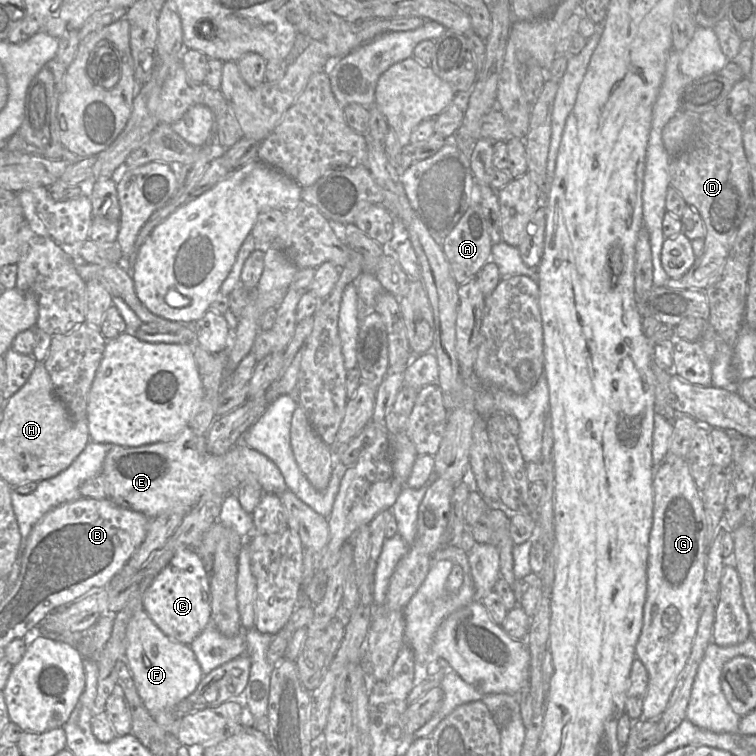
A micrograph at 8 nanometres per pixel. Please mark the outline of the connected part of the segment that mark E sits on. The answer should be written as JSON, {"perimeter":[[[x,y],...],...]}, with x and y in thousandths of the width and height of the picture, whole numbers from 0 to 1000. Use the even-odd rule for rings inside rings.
{"perimeter":[[[251,563],[243,566],[230,581],[210,583],[194,589],[165,591],[151,589],[142,599],[135,628],[146,640],[146,660],[172,675],[189,679],[197,687],[205,685],[230,671],[255,672],[272,652],[300,656],[311,652],[316,642],[327,632],[336,632],[349,652],[372,653],[378,648],[377,636],[369,619],[349,601],[328,591],[323,586],[312,587],[294,602],[282,602],[272,597],[272,577],[261,577]]]}

